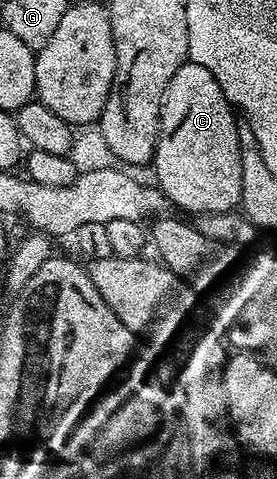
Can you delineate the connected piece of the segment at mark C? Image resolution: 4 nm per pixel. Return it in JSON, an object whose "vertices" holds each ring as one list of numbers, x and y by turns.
{"vertices":[[186,62,179,66,179,70,175,70,161,99,159,134,151,161,151,169,153,168,154,174,157,175,156,187,160,188,174,209,182,208,185,212,193,212,192,214,204,214,232,212,240,205,243,162,237,121,233,105,227,102,223,90,219,90,219,82,211,78,211,70,207,70,207,66]]}

